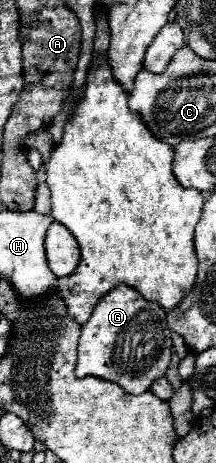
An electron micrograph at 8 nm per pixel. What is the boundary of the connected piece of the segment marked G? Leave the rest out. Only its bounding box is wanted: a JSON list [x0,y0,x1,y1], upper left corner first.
[77,285,173,395]

